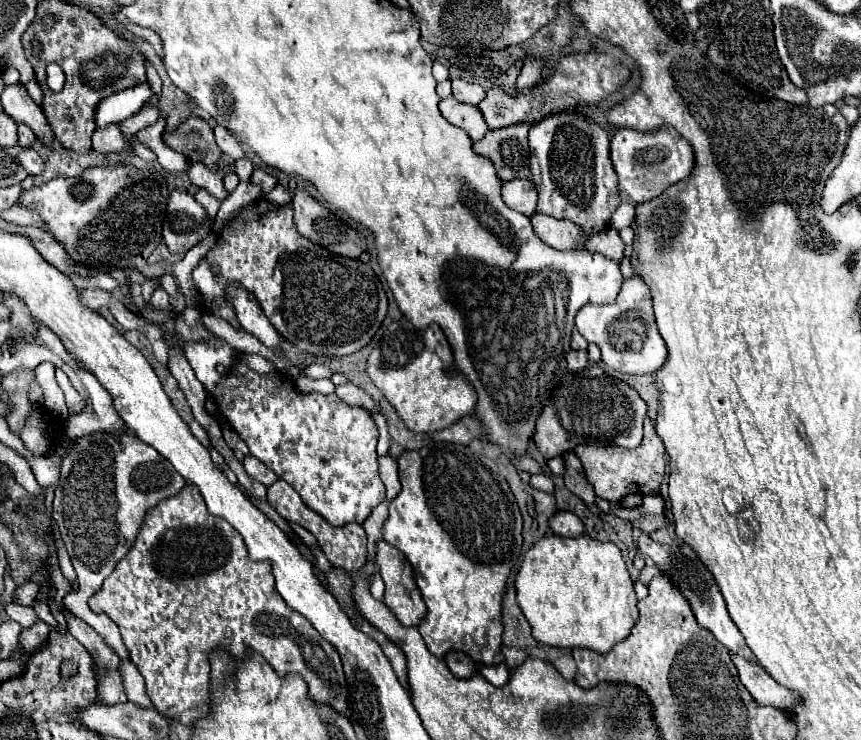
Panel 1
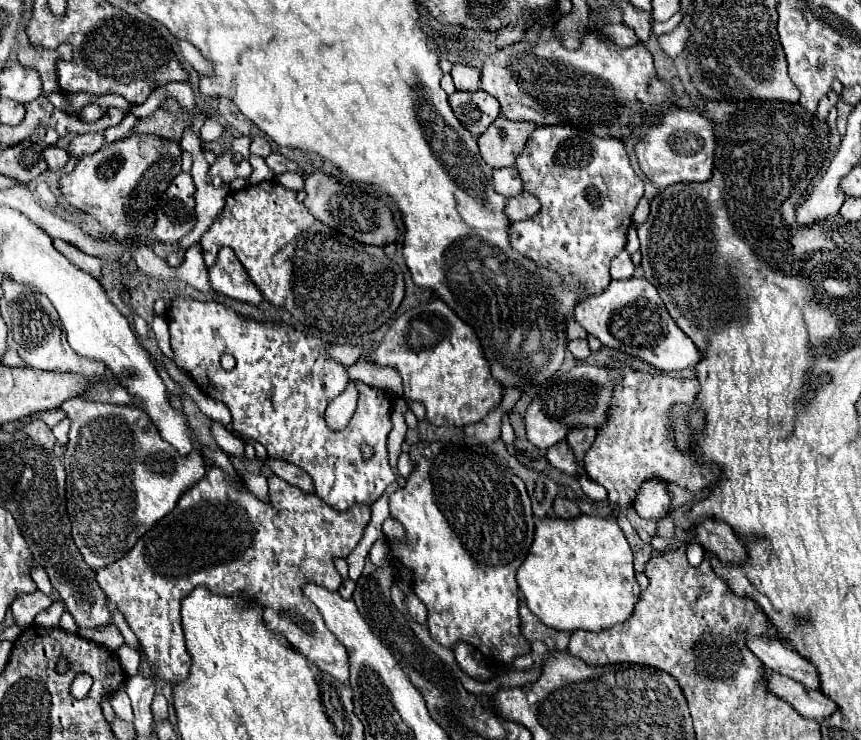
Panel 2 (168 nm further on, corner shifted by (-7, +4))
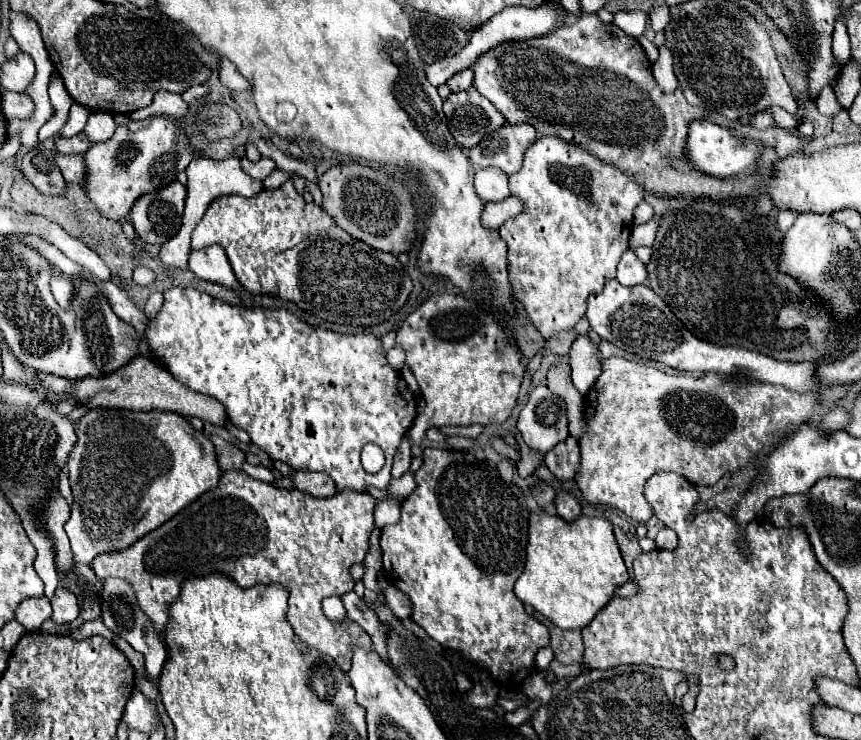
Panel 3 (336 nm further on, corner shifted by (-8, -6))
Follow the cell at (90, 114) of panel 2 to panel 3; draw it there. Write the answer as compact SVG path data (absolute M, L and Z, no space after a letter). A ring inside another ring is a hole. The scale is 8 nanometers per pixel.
M72 104L70 108L70 116L68 116L68 122L66 126L60 130L60 136L64 138L72 138L72 136L78 136L80 132L84 132L84 126L90 118L90 110L86 106L80 106L80 104Z

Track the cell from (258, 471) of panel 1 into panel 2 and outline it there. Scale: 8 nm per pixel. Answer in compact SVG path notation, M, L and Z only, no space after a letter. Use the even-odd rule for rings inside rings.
M267 460L267 464L269 464L269 468L271 468L279 478L283 478L285 482L301 488L303 492L309 492L309 494L315 492L315 486L311 484L311 476L307 476L307 472L299 470L299 466L289 464L289 462L285 462L285 460Z

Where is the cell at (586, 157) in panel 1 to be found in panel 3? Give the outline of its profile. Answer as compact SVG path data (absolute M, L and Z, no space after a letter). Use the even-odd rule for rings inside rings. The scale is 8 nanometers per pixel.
M540 136L526 150L522 168L510 176L510 192L524 202L524 212L504 222L498 232L508 244L508 270L514 294L547 341L564 330L572 330L586 314L588 296L602 292L604 284L616 276L616 264L628 250L634 208L644 200L644 186L618 166L592 156L574 142Z

